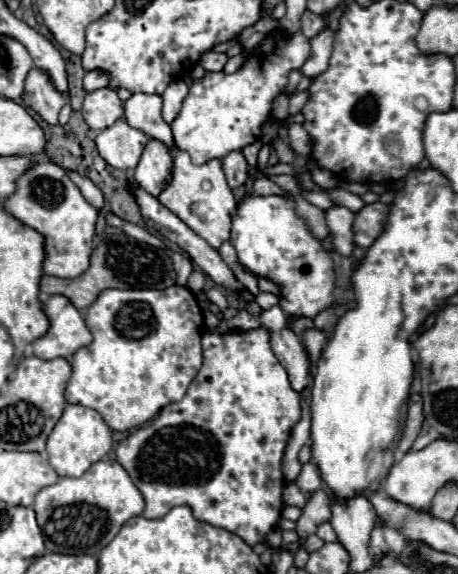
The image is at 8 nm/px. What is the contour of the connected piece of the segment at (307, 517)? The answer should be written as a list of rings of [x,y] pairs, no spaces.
[[[324,489],[316,491],[310,495],[310,499],[304,505],[304,513],[298,519],[296,531],[300,537],[310,537],[316,533],[318,525],[324,521],[330,521],[332,511],[330,511],[330,497]]]

